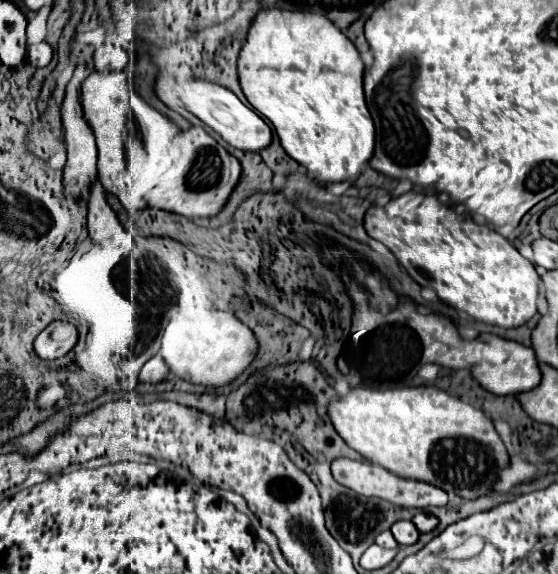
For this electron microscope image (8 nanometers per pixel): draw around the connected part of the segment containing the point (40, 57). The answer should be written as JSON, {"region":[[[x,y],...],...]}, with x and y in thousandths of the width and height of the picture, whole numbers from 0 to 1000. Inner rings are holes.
{"region":[[[82,71],[50,82],[50,106],[61,117],[82,117],[90,110],[90,103],[93,103],[93,85],[90,85],[90,78]]]}

